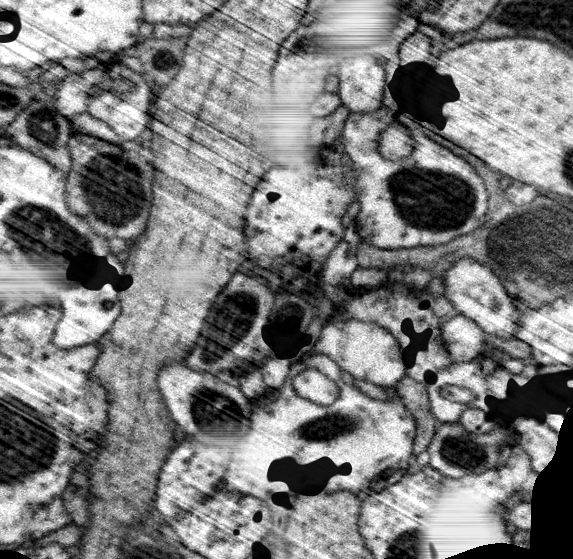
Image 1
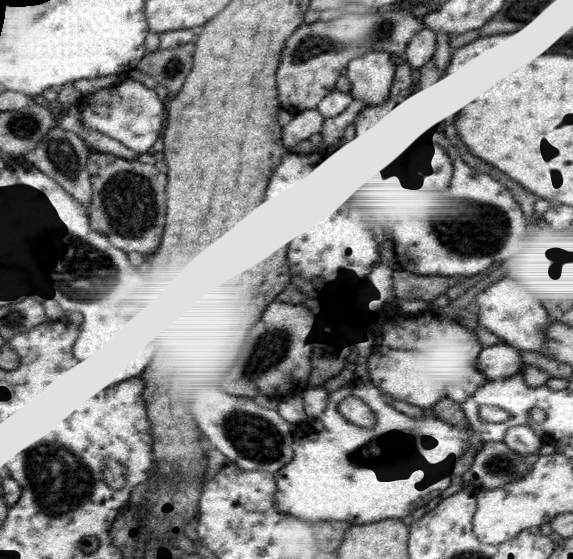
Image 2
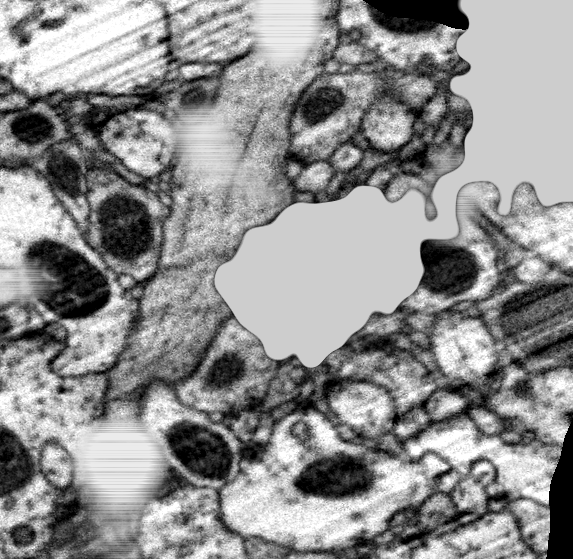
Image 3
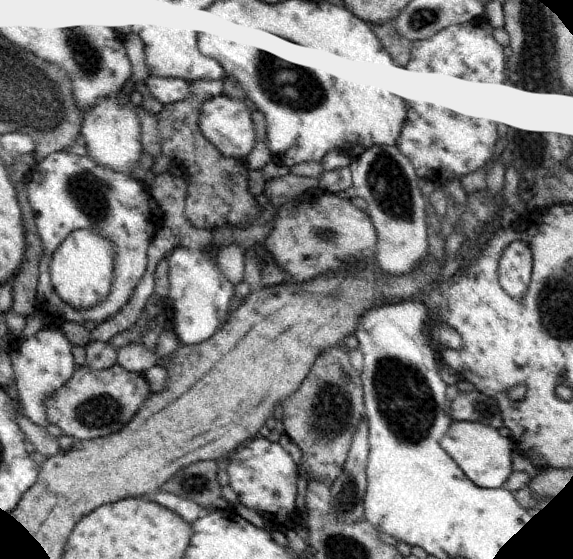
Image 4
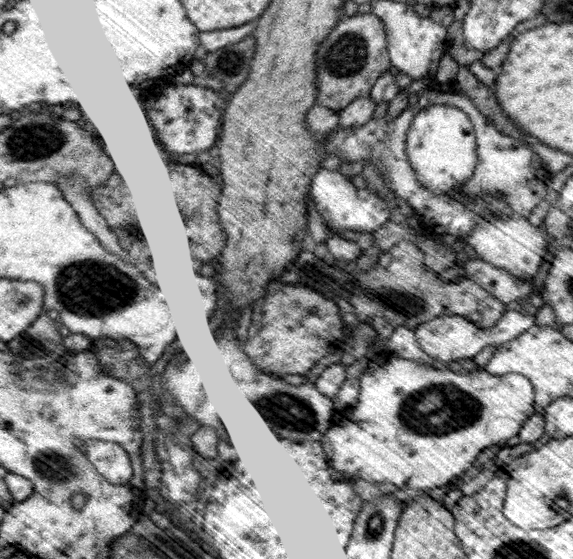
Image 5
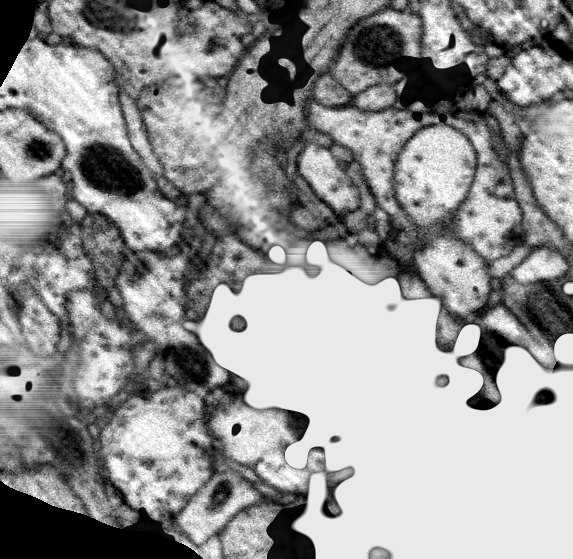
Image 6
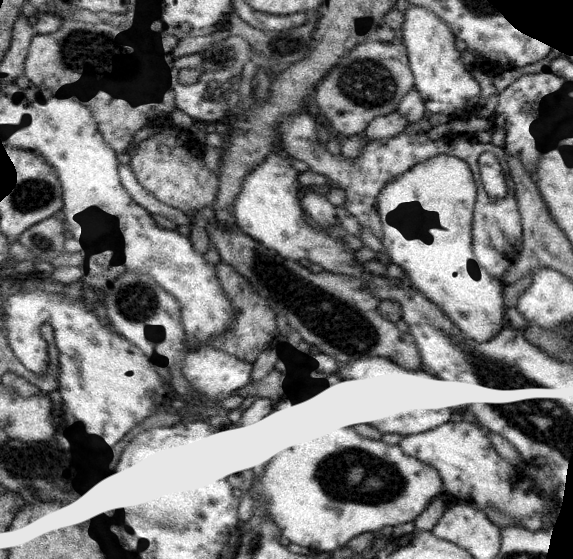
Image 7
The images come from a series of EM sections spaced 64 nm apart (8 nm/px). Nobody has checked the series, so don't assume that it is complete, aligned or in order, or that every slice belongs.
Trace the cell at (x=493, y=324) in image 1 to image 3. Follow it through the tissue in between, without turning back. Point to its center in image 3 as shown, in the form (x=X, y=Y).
(x=463, y=350)

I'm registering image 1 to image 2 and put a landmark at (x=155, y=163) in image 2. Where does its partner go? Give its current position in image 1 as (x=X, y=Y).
(x=143, y=153)

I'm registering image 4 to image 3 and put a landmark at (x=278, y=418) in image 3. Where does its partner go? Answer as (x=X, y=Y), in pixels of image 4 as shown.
(x=306, y=165)

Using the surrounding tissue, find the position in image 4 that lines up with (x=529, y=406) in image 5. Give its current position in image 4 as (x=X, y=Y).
(x=217, y=4)

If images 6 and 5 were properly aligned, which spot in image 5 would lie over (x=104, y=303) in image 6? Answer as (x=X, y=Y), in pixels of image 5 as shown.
(x=150, y=408)

